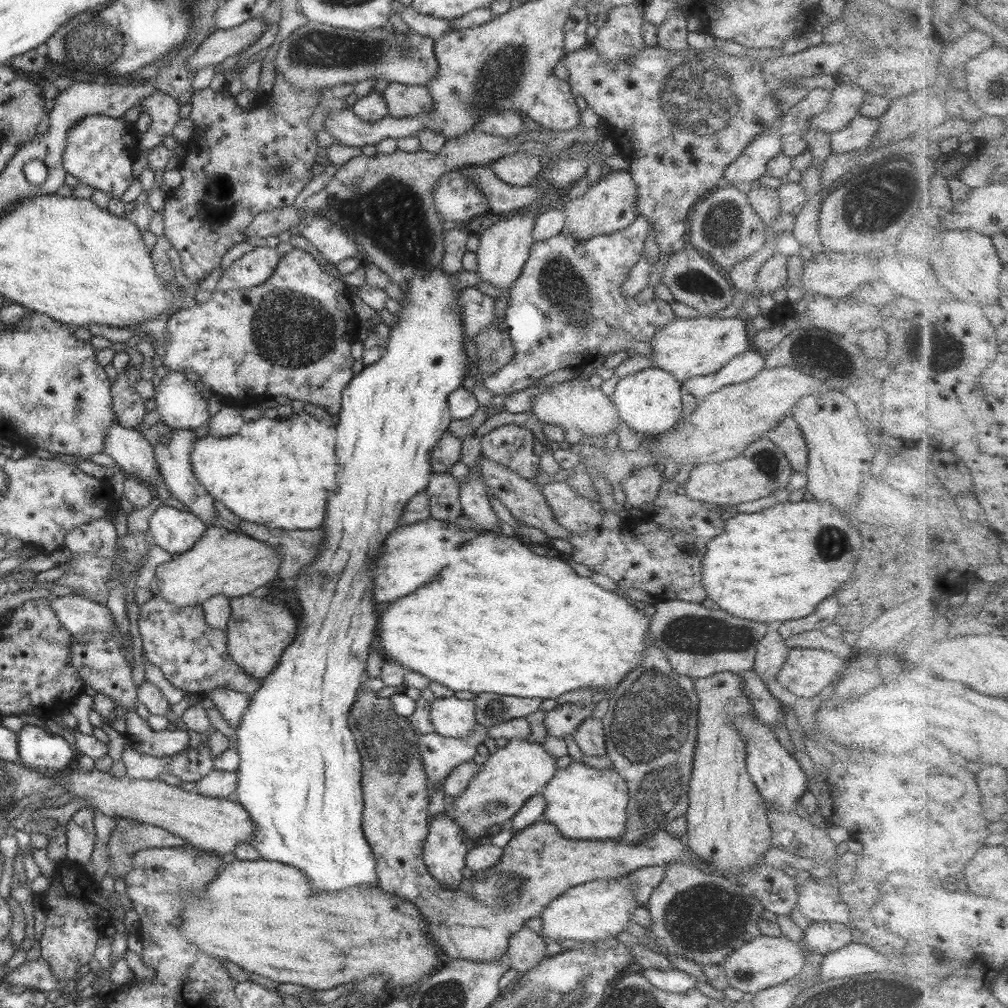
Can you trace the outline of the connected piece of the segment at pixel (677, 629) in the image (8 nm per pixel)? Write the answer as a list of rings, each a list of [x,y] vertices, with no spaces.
[[[682,598],[657,602],[655,607],[656,612],[649,624],[649,631],[654,635],[653,643],[666,654],[672,669],[693,680],[720,671],[741,673],[753,669],[757,644],[771,626],[732,616],[722,609],[706,608],[701,603],[684,601]]]

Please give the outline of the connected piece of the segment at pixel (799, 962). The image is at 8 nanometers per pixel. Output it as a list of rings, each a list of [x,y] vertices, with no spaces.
[[[757,936],[746,944],[739,946],[724,959],[724,976],[728,980],[730,988],[736,988],[751,997],[767,988],[778,986],[793,979],[804,968],[805,960],[803,952],[797,942],[780,938]]]

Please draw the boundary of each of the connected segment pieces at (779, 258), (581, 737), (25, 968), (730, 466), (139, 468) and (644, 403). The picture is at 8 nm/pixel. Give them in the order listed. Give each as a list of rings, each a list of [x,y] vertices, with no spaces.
[[[779,252],[770,255],[761,266],[757,274],[755,293],[770,295],[778,288],[785,288],[787,284],[786,261],[788,257]]]
[[[592,716],[585,718],[573,734],[580,750],[588,757],[607,756],[605,732],[601,719]]]
[[[41,956],[36,960],[25,961],[9,972],[4,979],[17,987],[30,987],[35,991],[47,993],[61,988],[51,966]]]
[[[762,438],[728,461],[696,464],[684,487],[689,499],[716,505],[737,505],[772,496],[775,490],[786,487],[794,472],[784,451],[771,439]]]
[[[117,421],[105,432],[103,453],[115,460],[120,469],[136,476],[142,483],[148,483],[155,490],[159,464],[156,462],[153,446],[140,431],[126,428]]]
[[[654,366],[632,373],[619,380],[612,395],[619,418],[626,422],[636,434],[660,434],[669,431],[681,419],[683,404],[682,383],[669,372]]]

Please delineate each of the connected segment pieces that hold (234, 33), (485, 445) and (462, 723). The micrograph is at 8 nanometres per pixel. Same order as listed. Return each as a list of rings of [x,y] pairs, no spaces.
[[[258,17],[228,30],[217,28],[188,58],[188,71],[196,75],[199,70],[208,66],[220,66],[227,58],[248,49],[265,32],[265,23]]]
[[[515,423],[499,425],[499,427],[490,430],[488,434],[481,437],[482,455],[530,480],[536,478],[536,473],[540,468],[539,456],[534,454],[534,439],[534,433],[526,427],[520,427]]]
[[[457,697],[436,698],[431,703],[431,721],[435,732],[443,737],[472,738],[476,720],[474,700]]]

